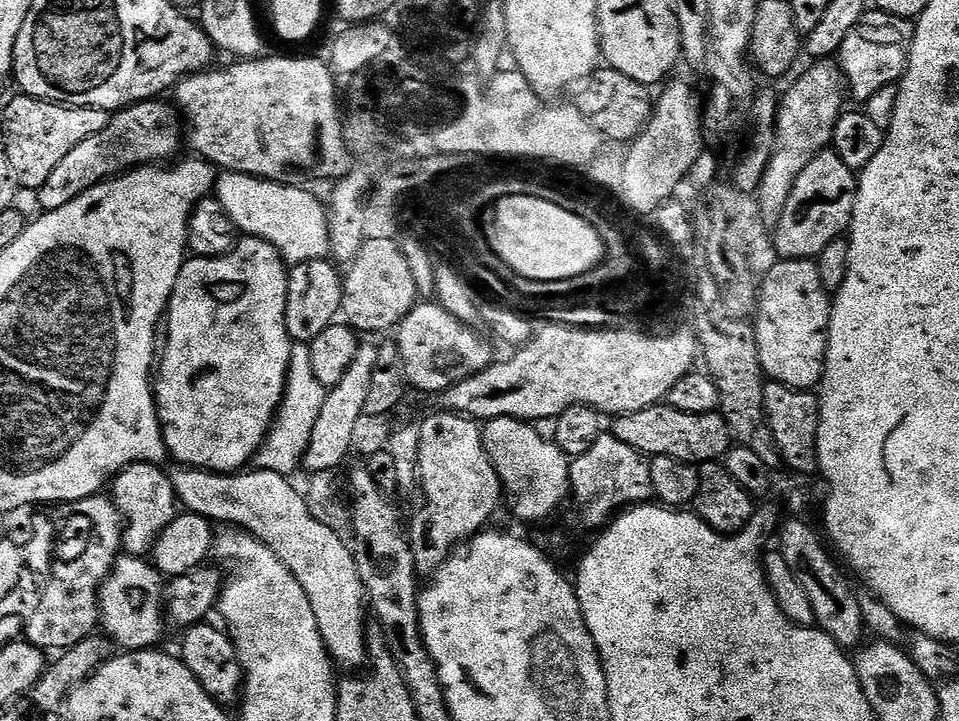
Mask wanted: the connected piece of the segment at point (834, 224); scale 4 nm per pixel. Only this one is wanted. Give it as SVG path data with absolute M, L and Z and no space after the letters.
M825 150L798 174L794 190L790 190L790 202L782 210L782 218L774 229L774 243L779 259L810 260L819 258L830 242L841 239L849 231L854 202L856 201L857 173L835 150Z

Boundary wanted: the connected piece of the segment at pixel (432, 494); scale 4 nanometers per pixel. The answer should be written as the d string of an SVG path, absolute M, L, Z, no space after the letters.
M436 410L433 416L419 421L420 430L420 486L423 503L419 505L417 514L410 520L410 539L412 553L416 563L416 571L420 574L431 574L448 560L449 556L461 544L472 539L477 532L489 527L488 519L496 512L496 507L502 500L502 485L500 475L494 470L490 458L486 454L484 433L477 421L458 412Z

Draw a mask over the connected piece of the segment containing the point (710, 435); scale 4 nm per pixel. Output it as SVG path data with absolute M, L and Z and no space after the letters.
M667 402L638 410L634 414L622 414L615 417L611 424L611 435L616 436L618 442L626 442L626 446L634 446L634 450L638 450L643 456L678 458L697 466L723 461L734 444L728 423L719 411L710 414L686 414L682 410L674 410Z

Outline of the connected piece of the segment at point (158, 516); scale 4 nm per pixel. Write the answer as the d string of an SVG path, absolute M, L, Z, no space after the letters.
M130 464L111 481L111 499L115 500L126 521L123 551L127 555L147 557L162 530L166 530L178 514L175 486L172 485L171 475L164 470L159 464Z

